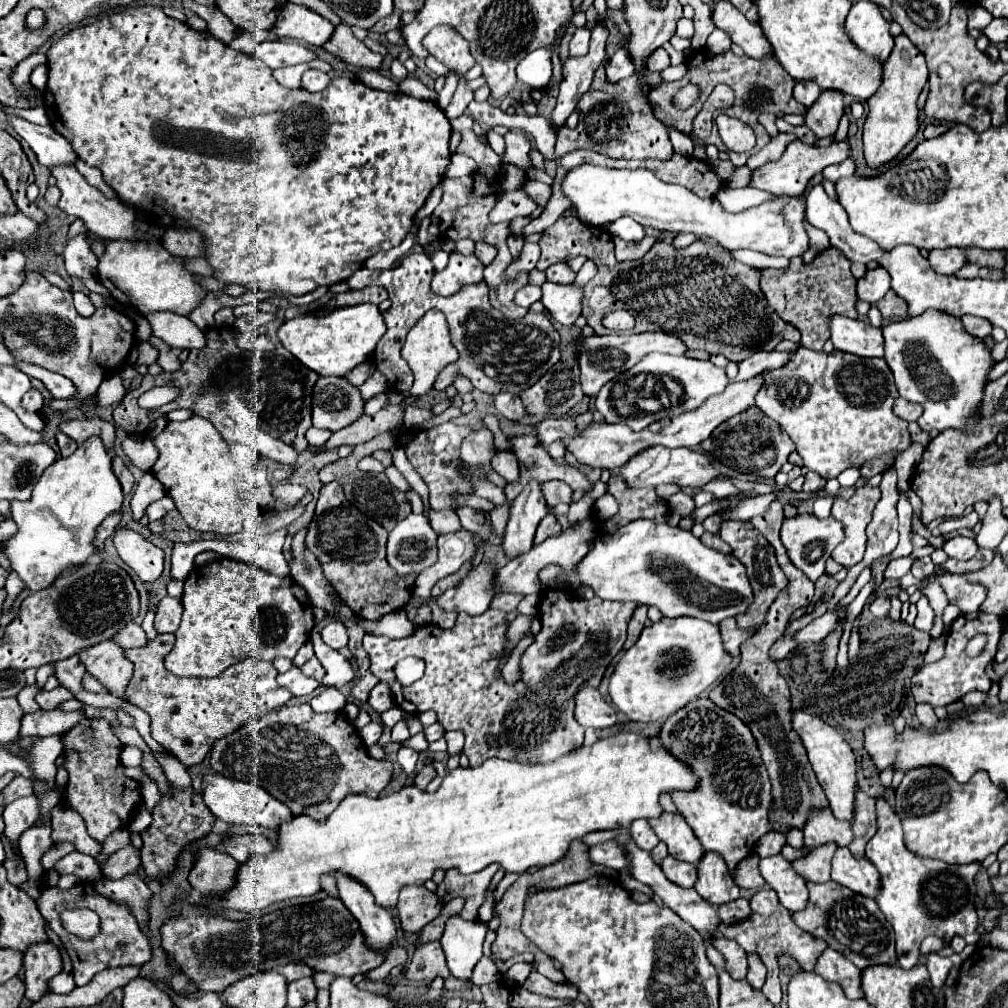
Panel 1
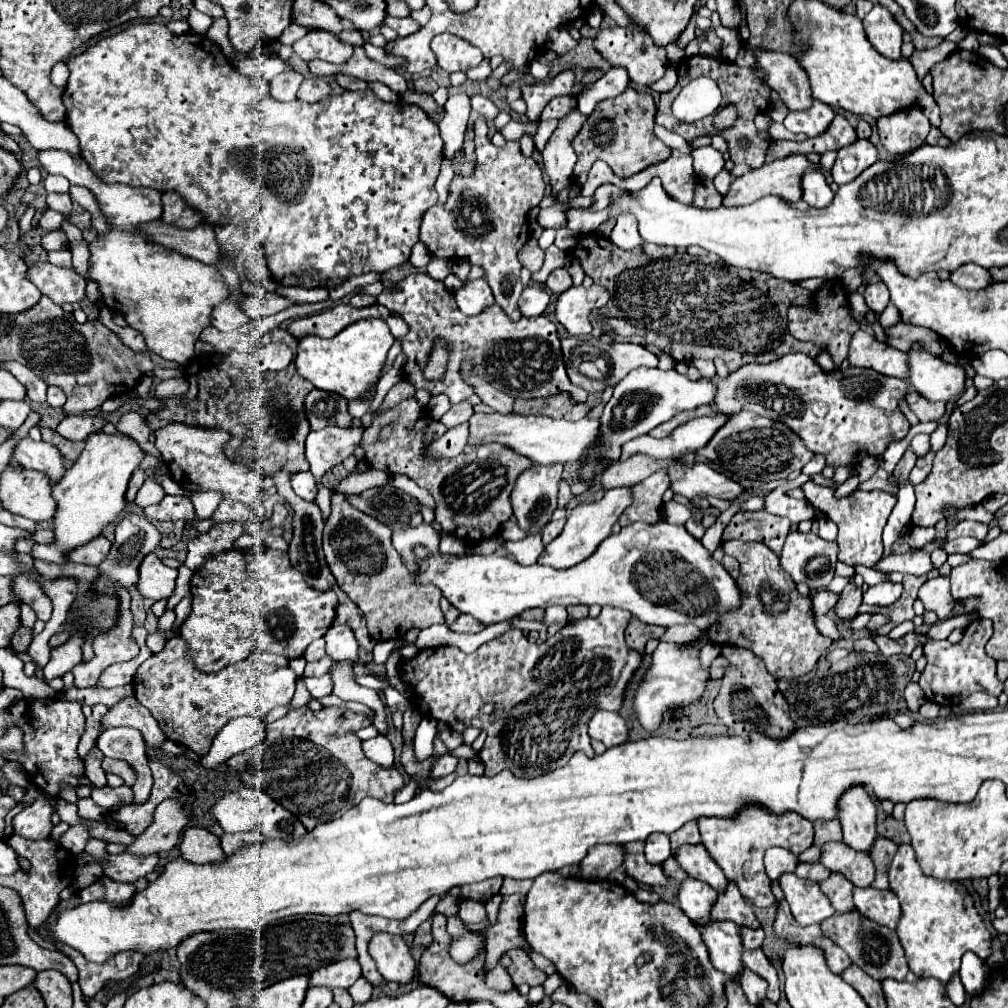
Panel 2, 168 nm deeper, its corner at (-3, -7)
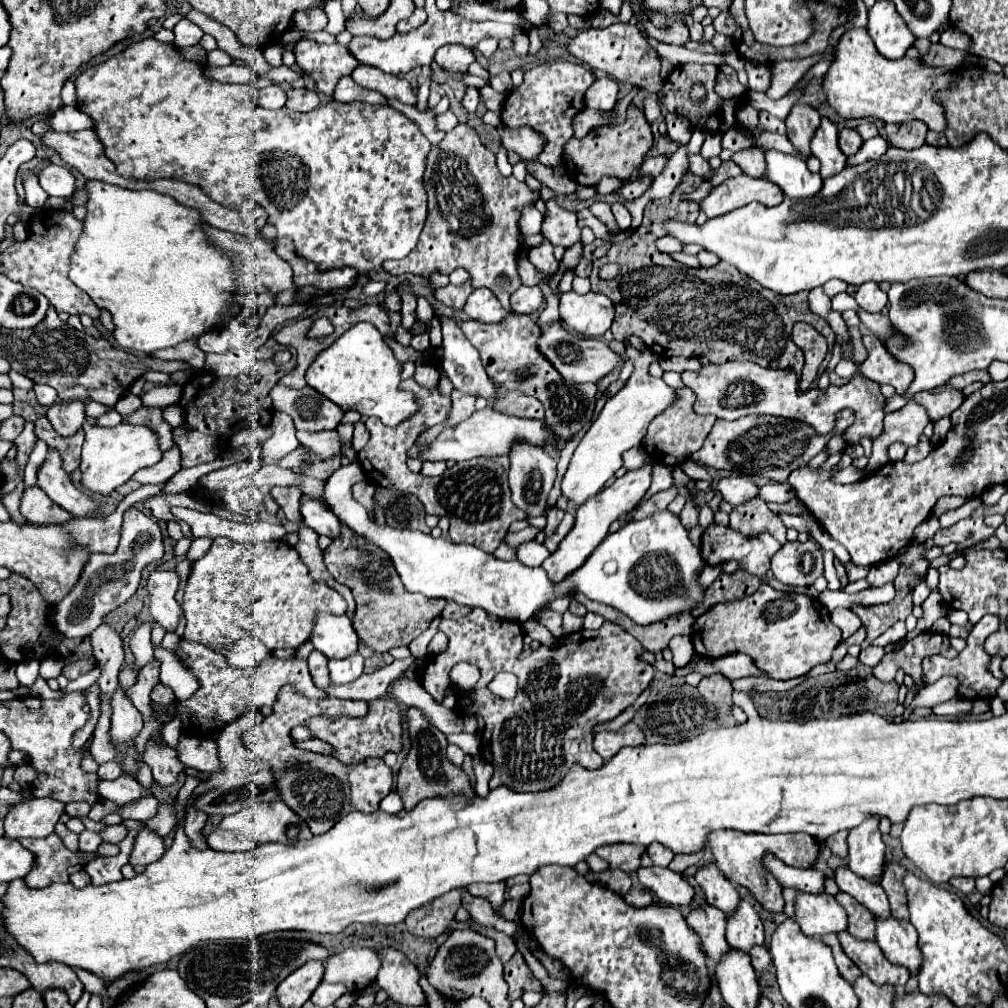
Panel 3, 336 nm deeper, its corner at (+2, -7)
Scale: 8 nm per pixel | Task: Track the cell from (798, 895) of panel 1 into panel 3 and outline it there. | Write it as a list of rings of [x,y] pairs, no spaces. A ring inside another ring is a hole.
[[[797,891],[795,923],[801,927],[805,935],[839,933],[841,929],[847,929],[847,915],[833,895],[813,895]]]

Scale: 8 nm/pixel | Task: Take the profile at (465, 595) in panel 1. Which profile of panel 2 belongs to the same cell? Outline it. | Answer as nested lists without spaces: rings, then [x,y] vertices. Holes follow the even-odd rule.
[[[664,519],[656,523],[634,523],[622,527],[620,533],[612,533],[602,541],[602,545],[582,563],[570,569],[552,569],[550,565],[530,565],[524,567],[514,559],[492,553],[492,555],[442,555],[430,553],[422,549],[422,545],[414,547],[414,561],[419,564],[416,571],[417,581],[423,584],[438,586],[442,595],[458,611],[468,613],[482,621],[484,625],[510,621],[518,617],[522,611],[532,607],[550,607],[550,605],[612,605],[618,609],[630,611],[636,619],[648,625],[672,627],[692,623],[706,631],[726,609],[734,609],[740,605],[740,591],[736,581],[728,575],[728,571],[714,561],[712,553],[694,539],[684,525],[670,525]]]

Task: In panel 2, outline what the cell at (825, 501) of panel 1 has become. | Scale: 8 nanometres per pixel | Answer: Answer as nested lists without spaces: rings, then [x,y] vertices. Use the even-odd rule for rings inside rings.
[[[820,517],[818,519],[818,533],[822,539],[828,539],[828,541],[836,541],[836,535],[838,535],[838,529],[834,525],[834,521],[830,521],[828,517]]]

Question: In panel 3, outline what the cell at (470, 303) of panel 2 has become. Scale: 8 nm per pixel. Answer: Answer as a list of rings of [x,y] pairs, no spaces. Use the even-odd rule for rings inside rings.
[[[479,287],[479,289],[473,289],[473,293],[469,295],[463,307],[463,313],[481,323],[497,323],[501,321],[501,317],[505,317],[507,311],[501,307],[497,297],[489,289]]]

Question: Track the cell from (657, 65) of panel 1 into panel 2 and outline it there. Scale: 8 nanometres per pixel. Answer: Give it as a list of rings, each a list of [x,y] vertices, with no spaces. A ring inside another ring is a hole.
[[[622,27],[602,29],[594,37],[594,49],[602,55],[602,59],[610,63],[610,67],[624,67],[628,71],[630,81],[634,81],[636,85],[648,85],[658,81],[668,67],[666,49],[654,45],[652,37],[638,29],[622,29]]]

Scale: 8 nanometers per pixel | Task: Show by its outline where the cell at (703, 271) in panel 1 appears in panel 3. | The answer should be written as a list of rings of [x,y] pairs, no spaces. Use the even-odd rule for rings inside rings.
[[[689,173],[683,183],[679,185],[681,193],[673,193],[669,199],[655,199],[645,207],[645,217],[641,227],[635,231],[635,235],[631,239],[627,239],[625,243],[617,243],[611,245],[611,249],[599,257],[597,261],[593,261],[593,271],[591,271],[591,289],[605,293],[613,303],[615,303],[615,321],[611,325],[611,333],[617,341],[623,341],[629,335],[637,335],[645,341],[645,345],[657,355],[657,357],[699,357],[699,359],[709,359],[711,363],[727,363],[727,361],[753,361],[761,367],[793,367],[797,369],[797,373],[801,373],[803,365],[805,365],[805,357],[803,351],[789,339],[791,337],[791,327],[797,321],[807,321],[809,325],[813,325],[827,341],[835,341],[835,333],[833,329],[827,325],[825,319],[821,319],[819,315],[809,311],[809,303],[807,303],[807,291],[801,293],[793,293],[793,295],[779,295],[773,293],[771,289],[765,289],[761,285],[757,285],[757,281],[753,281],[751,277],[739,273],[737,269],[733,269],[731,265],[717,265],[711,269],[699,267],[699,269],[689,269],[689,267],[681,267],[677,261],[673,261],[671,257],[663,255],[657,251],[655,241],[651,237],[651,229],[659,229],[659,227],[651,227],[651,223],[659,223],[665,217],[677,217],[677,219],[697,219],[699,213],[699,203],[697,201],[687,201],[681,195],[683,193],[691,193],[695,191],[699,185],[703,183],[701,177]],[[605,263],[619,263],[621,271],[613,281],[605,281],[599,277],[599,269]],[[681,279],[703,279],[703,285],[695,285],[687,289],[683,289]]]

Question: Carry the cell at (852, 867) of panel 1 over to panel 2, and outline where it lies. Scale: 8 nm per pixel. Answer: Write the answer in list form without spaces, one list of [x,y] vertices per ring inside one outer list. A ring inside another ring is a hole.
[[[854,887],[854,903],[864,917],[878,921],[892,931],[896,931],[898,917],[900,917],[900,901],[892,891],[878,891],[878,889],[858,889]]]

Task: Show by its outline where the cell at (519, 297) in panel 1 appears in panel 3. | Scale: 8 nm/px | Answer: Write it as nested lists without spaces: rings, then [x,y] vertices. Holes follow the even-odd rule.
[[[521,285],[511,295],[511,309],[517,313],[535,313],[543,303],[543,293],[539,287]]]

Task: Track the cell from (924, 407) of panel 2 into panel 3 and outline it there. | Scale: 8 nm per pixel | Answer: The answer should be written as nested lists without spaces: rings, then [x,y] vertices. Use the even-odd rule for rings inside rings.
[[[935,387],[931,391],[921,391],[913,395],[913,401],[927,409],[931,421],[939,421],[941,417],[951,415],[963,403],[963,399],[963,393],[951,387]]]

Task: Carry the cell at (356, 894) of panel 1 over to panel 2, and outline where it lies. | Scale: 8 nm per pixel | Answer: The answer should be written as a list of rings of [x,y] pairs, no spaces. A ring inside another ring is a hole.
[[[378,933],[368,943],[368,951],[386,981],[408,985],[416,979],[418,975],[416,961],[410,955],[410,949],[402,937],[394,937],[390,933]]]

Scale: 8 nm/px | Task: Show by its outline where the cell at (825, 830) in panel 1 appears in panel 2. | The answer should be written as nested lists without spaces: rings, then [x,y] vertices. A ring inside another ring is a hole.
[[[826,843],[822,847],[820,863],[834,873],[844,875],[856,887],[870,887],[874,883],[874,863],[868,853],[850,849],[846,843]]]

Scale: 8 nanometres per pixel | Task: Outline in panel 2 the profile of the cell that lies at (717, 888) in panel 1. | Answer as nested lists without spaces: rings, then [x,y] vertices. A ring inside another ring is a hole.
[[[728,883],[728,891],[718,895],[718,901],[712,909],[712,919],[714,921],[732,921],[738,927],[752,927],[752,929],[760,927],[752,907],[740,895],[734,883]]]

